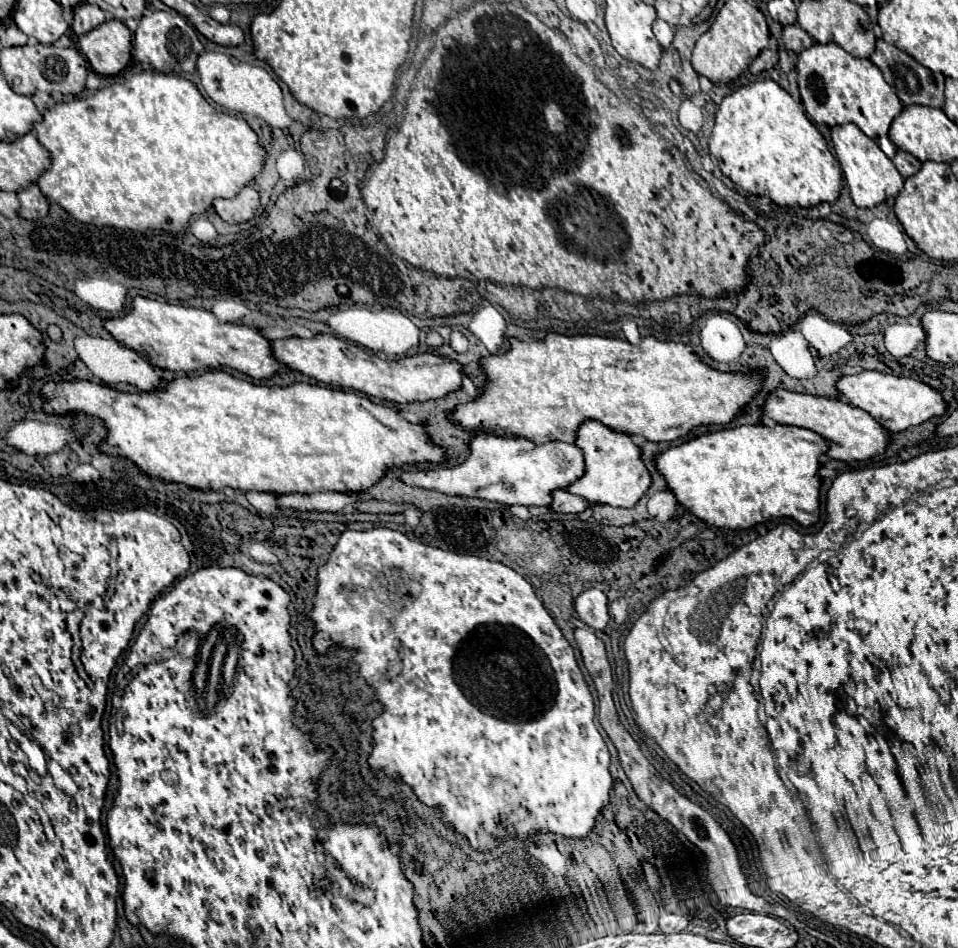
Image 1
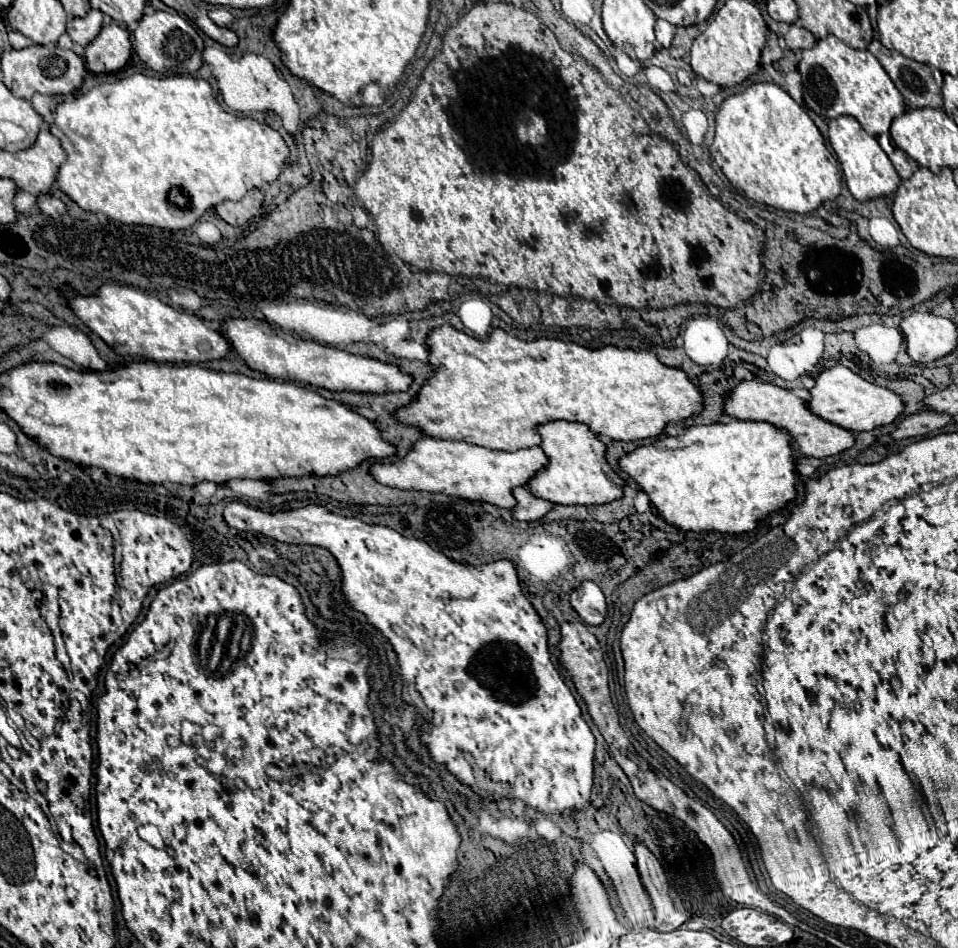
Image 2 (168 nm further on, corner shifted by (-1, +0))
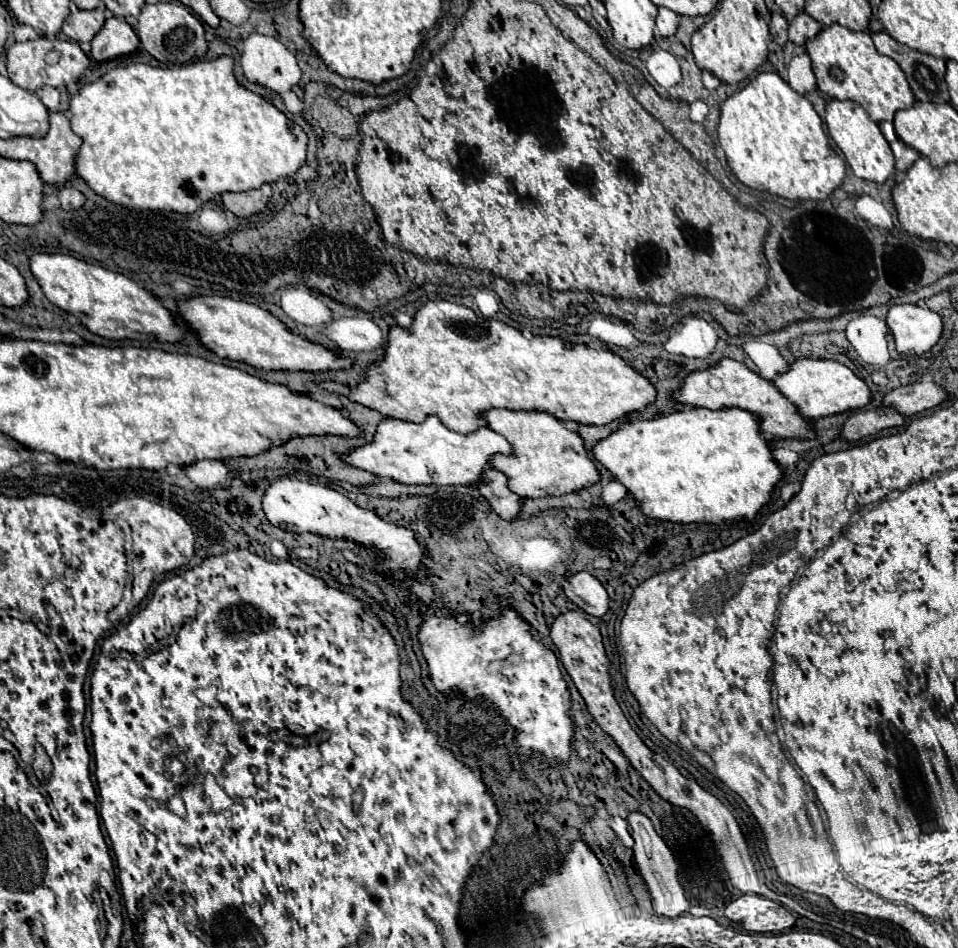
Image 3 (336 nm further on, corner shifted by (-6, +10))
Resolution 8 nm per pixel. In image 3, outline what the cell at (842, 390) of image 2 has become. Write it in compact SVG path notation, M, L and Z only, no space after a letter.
M799 359L791 365L787 373L779 375L773 383L807 419L819 419L819 417L863 409L865 405L871 403L873 397L871 389L861 377L857 377L843 363L831 359Z

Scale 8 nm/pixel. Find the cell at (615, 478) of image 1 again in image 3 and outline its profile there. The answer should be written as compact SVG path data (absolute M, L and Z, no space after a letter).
M491 409L487 423L513 445L513 455L495 455L491 465L509 477L509 489L521 497L545 497L575 493L601 481L593 459L585 451L585 441L577 431L563 425L561 419L547 411L509 411Z

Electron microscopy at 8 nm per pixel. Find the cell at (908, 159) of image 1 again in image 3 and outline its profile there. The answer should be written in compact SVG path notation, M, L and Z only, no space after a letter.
M903 141L891 143L891 149L893 149L893 153L895 153L895 167L897 167L899 171L907 171L907 169L921 157L915 149L911 149L909 145L905 145Z

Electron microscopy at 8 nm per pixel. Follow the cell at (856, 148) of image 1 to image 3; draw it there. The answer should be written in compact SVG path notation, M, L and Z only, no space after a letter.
M829 101L827 103L827 115L825 123L829 129L829 135L837 143L837 147L843 151L847 163L851 165L853 173L859 179L873 181L873 183L885 183L893 171L895 171L895 157L891 153L889 143L885 141L883 133L879 131L877 123L869 119L867 111L855 103L855 101Z

